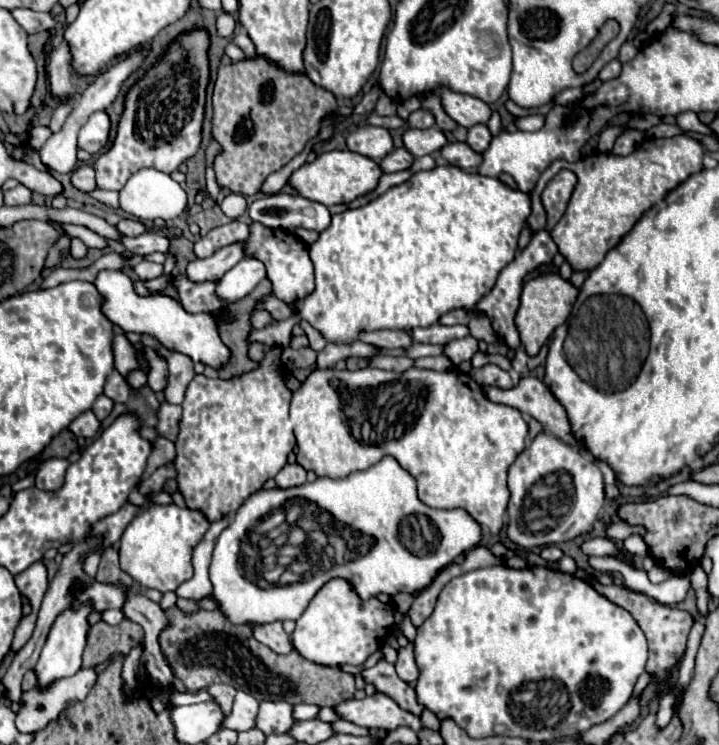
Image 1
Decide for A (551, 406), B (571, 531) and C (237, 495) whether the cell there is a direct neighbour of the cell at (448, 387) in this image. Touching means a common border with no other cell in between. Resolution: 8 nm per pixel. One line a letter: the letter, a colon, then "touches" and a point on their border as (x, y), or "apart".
A: touches (501, 403)
B: touches (507, 481)
C: touches (290, 420)

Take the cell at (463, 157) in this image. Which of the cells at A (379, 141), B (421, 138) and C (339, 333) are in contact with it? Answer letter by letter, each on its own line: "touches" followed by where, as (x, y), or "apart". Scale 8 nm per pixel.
A: apart
B: touches (442, 147)
C: touches (459, 167)

